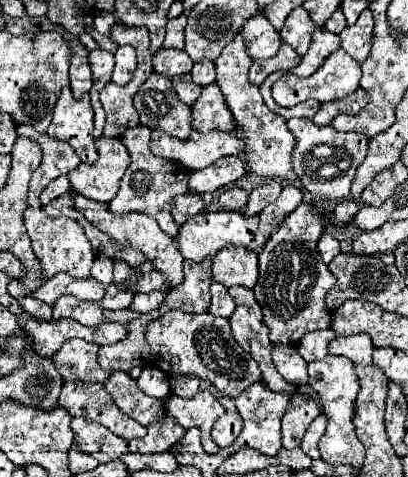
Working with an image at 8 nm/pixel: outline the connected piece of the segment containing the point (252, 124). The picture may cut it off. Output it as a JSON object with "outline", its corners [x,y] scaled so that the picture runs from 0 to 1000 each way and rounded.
{"outline":[[[581,73],[527,128],[532,178],[542,182],[551,212],[556,212],[556,220],[576,245],[581,270],[605,300],[605,317],[600,317],[605,350],[630,367],[689,371],[703,379],[723,379],[728,367],[723,367],[718,346],[713,346],[713,325],[718,325],[728,291],[718,291],[713,275],[699,266],[699,249],[689,249],[689,241],[674,241],[650,224],[650,212],[640,208],[635,182],[615,178],[605,170],[605,153],[610,153],[615,132],[620,132],[620,124],[610,124],[610,111],[600,107],[591,73]]]}

